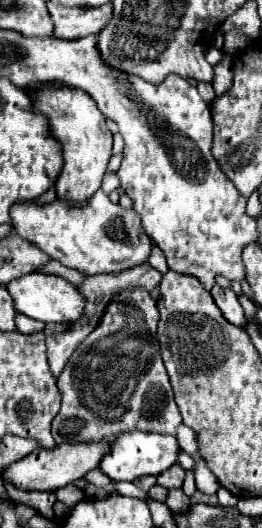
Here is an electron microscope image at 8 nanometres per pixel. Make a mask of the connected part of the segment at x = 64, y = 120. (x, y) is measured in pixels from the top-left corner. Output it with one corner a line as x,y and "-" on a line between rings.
46,88
32,98
36,110
44,112
50,120
52,134
62,144
64,166
56,180
56,194
66,202
86,202
102,186
108,160
112,156
112,132
106,126
106,118
100,114
92,98
84,90
72,88

